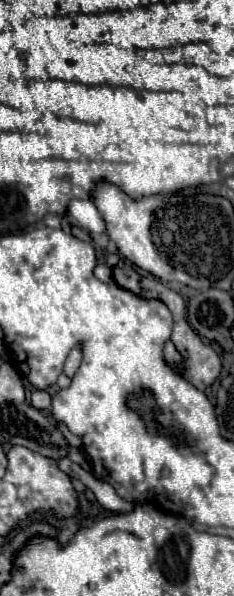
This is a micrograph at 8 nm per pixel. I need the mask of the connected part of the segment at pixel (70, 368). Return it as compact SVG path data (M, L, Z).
M78 345L76 349L70 351L70 355L68 355L68 359L66 359L66 365L64 365L64 373L66 373L68 377L72 377L72 375L78 371L80 361L82 361L82 347Z

